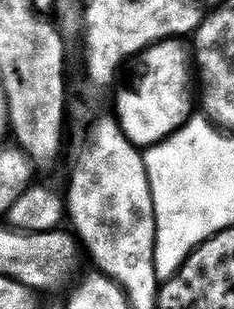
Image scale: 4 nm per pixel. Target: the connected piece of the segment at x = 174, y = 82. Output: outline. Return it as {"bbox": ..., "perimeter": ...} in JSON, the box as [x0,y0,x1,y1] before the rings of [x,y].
{"bbox":[116,40,196,147],"perimeter":[[[185,40],[161,41],[137,58],[138,78],[131,89],[118,97],[116,120],[126,137],[137,147],[159,145],[171,137],[196,109],[196,93],[190,90],[192,77],[192,49]]]}

